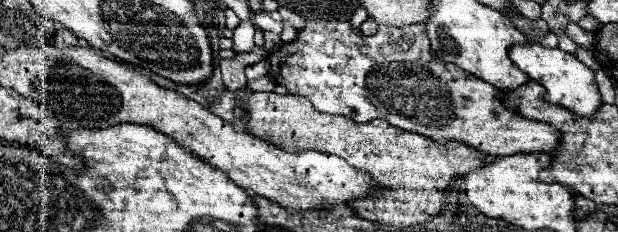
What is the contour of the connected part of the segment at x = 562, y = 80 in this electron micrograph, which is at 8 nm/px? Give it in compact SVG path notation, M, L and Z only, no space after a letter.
M537 42L531 44L515 44L509 50L509 58L535 82L539 82L547 94L543 100L549 104L559 104L573 114L579 116L593 116L593 112L601 106L601 94L595 84L593 70L589 70L583 62L579 62L573 54L563 52L559 48L545 48Z

